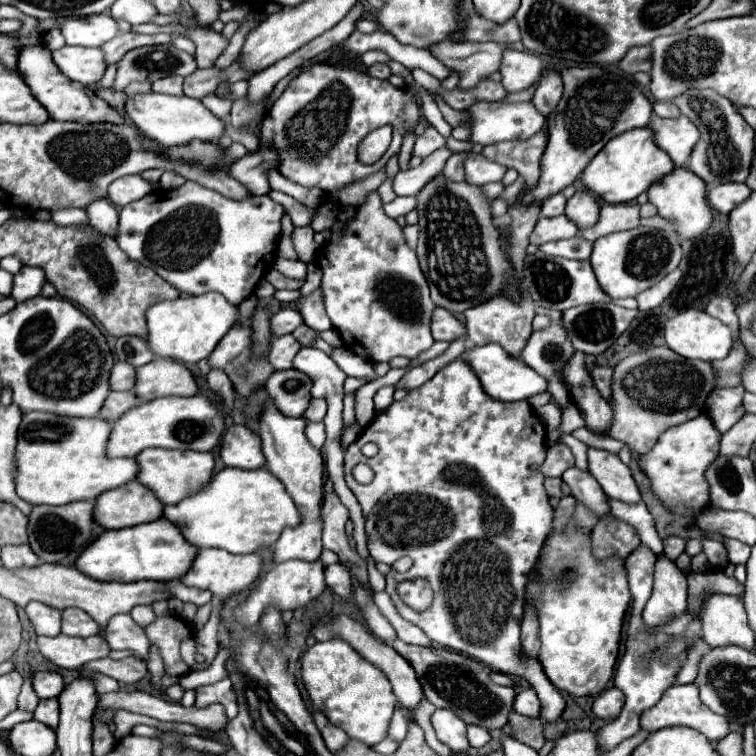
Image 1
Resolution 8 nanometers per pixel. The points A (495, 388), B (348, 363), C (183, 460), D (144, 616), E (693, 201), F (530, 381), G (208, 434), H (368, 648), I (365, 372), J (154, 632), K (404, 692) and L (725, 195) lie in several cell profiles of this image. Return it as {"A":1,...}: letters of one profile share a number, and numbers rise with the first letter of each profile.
{"A":1,"B":2,"C":3,"D":4,"E":5,"F":1,"G":6,"H":7,"I":2,"J":8,"K":7,"L":9}

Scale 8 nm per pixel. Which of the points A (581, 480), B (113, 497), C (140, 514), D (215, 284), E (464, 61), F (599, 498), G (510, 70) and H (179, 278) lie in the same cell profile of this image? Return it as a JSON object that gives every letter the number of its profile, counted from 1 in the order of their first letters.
{"A":1,"B":2,"C":2,"D":3,"E":4,"F":1,"G":5,"H":3}

